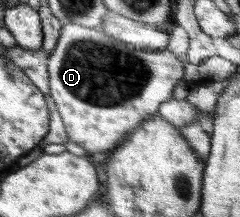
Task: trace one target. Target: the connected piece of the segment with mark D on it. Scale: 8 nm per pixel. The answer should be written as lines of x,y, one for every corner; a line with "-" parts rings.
65,25
61,28
57,44
47,59
49,93
61,114
68,139
91,153
113,151
129,133
136,131
147,116
157,113
160,105
171,99
173,87
183,77
183,63
165,49
136,49
109,37
101,27
91,28
83,25

